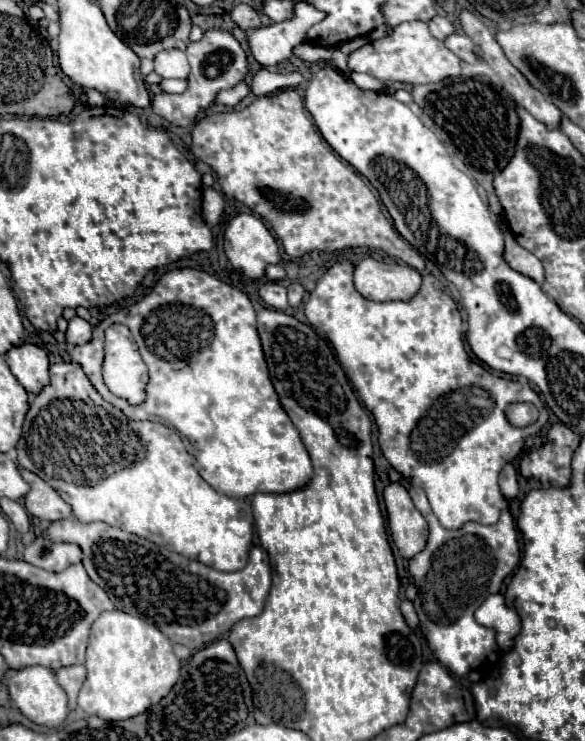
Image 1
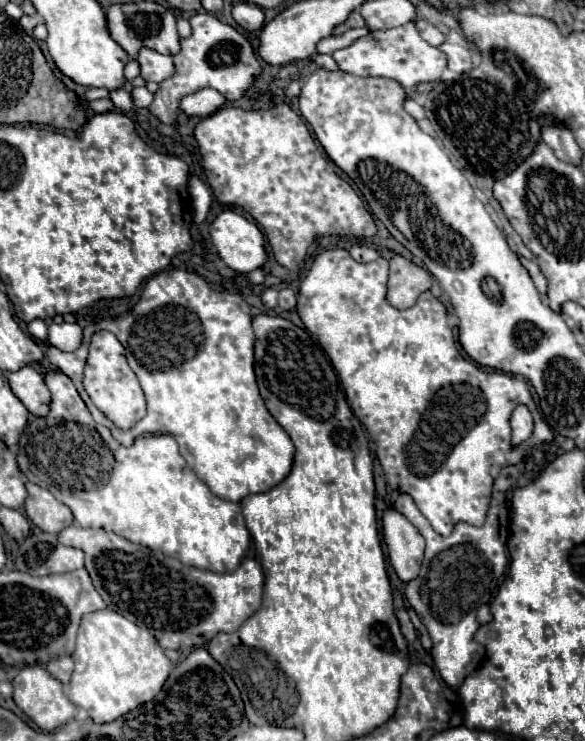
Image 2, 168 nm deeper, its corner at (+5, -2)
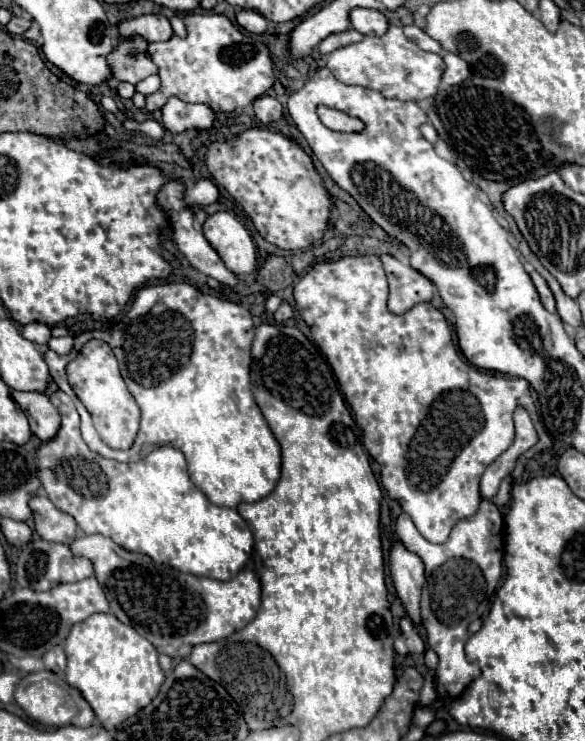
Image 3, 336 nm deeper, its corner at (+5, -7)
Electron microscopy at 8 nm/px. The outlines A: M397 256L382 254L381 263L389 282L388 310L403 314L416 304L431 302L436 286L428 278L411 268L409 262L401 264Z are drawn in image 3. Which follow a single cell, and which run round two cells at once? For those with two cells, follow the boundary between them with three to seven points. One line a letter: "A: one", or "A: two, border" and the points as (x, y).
A: one

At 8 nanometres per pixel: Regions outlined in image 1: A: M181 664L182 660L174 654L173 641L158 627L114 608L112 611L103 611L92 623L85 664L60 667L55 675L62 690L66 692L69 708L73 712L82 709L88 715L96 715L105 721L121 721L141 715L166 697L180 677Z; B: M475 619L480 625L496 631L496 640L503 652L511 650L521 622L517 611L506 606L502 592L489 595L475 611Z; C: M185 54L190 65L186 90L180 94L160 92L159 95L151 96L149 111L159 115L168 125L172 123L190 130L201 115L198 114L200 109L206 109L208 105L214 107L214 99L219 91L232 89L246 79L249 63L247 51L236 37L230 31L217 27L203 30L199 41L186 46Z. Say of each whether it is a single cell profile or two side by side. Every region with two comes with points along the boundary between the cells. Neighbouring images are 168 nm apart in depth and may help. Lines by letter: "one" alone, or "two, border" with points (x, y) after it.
A: two, border (85, 664), (86, 676), (76, 697), (78, 708)
B: one
C: one

